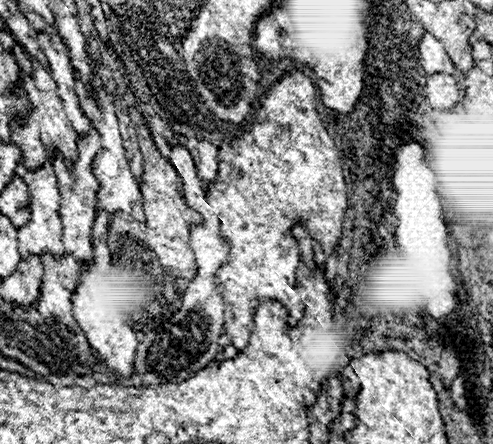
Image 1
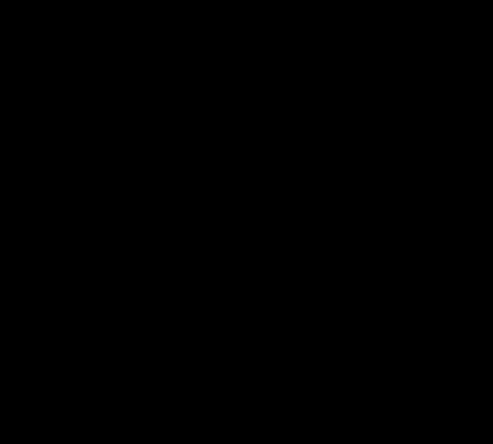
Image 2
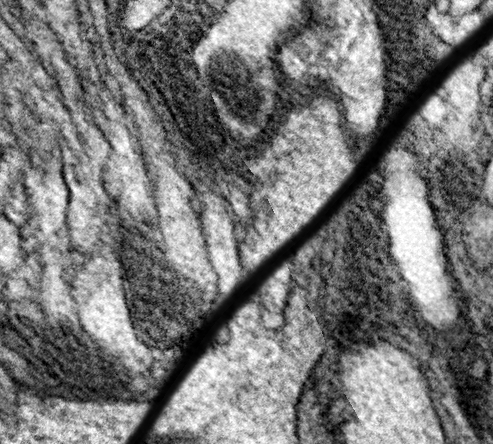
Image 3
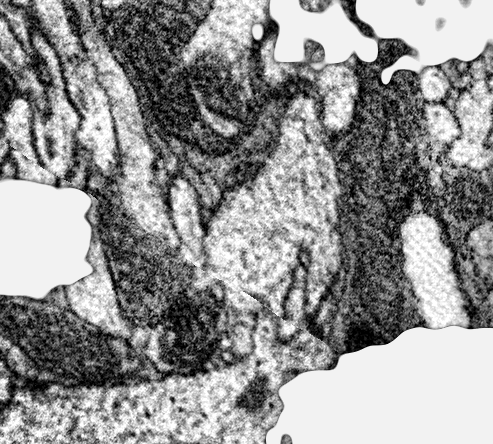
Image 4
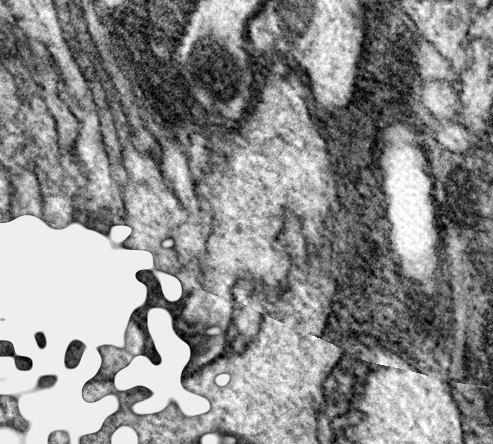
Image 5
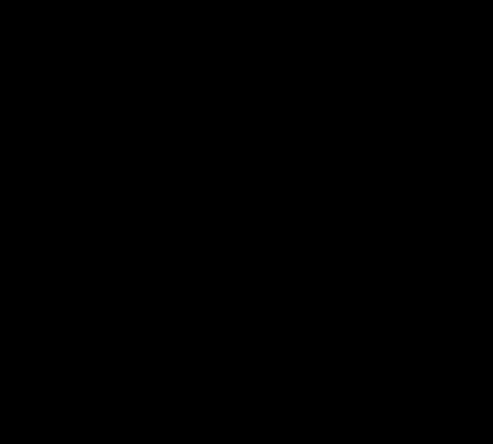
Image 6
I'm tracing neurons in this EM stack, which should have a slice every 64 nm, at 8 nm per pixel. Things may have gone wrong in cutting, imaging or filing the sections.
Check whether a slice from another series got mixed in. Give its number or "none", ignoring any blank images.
none

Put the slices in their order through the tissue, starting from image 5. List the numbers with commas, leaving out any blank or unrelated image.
5, 1, 3, 4

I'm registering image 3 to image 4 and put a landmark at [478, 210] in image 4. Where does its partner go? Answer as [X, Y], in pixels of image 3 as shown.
[468, 194]

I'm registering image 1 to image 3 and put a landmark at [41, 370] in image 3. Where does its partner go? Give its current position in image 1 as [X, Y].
[32, 358]

